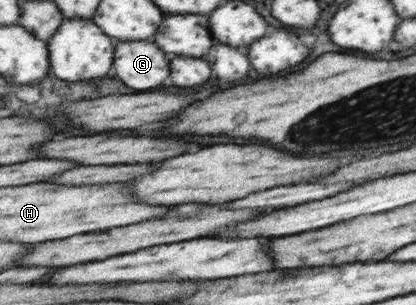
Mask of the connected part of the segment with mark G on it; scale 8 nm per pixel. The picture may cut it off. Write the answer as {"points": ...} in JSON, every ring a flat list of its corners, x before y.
{"points":[[115,41,115,45,114,74,133,90,159,88,165,82,167,72,172,72,172,68,167,70,166,52,152,41]]}

